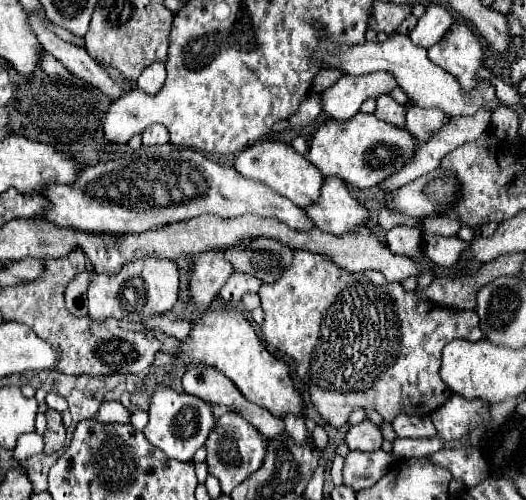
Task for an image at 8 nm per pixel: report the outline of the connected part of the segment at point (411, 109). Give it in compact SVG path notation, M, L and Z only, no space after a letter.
M415 102L407 104L405 130L413 134L413 138L417 138L421 144L427 142L431 134L437 132L445 120L447 116L437 108L423 108L423 106L417 106Z

